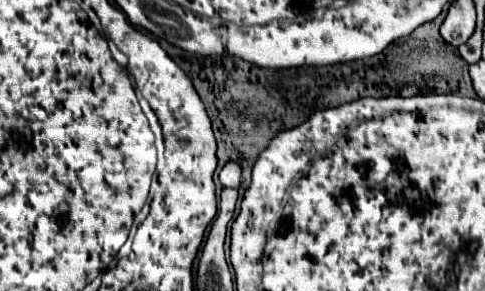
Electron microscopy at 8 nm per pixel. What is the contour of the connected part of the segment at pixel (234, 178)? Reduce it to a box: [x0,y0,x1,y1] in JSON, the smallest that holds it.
[218,162,242,188]

